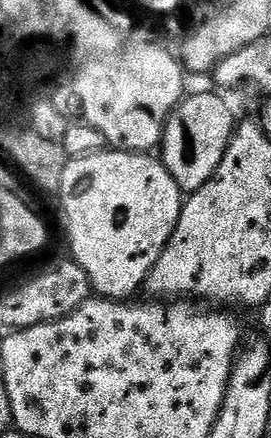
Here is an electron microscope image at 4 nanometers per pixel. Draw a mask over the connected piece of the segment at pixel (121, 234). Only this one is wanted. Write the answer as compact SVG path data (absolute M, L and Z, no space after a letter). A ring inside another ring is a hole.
M107 148L103 150L102 153L93 154L92 156L70 158L64 168L64 180L57 192L57 197L59 199L62 198L62 222L66 225L66 238L70 241L69 257L73 259L73 261L78 262L80 268L84 268L84 272L90 281L91 291L100 298L108 298L111 300L133 299L135 295L137 295L134 293L136 293L137 290L141 291L143 289L146 277L152 272L156 260L160 260L160 252L164 252L164 248L168 244L168 240L180 220L184 191L178 187L176 180L172 180L172 176L168 172L166 165L157 157L151 156L146 152L131 152L129 150L115 150L113 148Z

